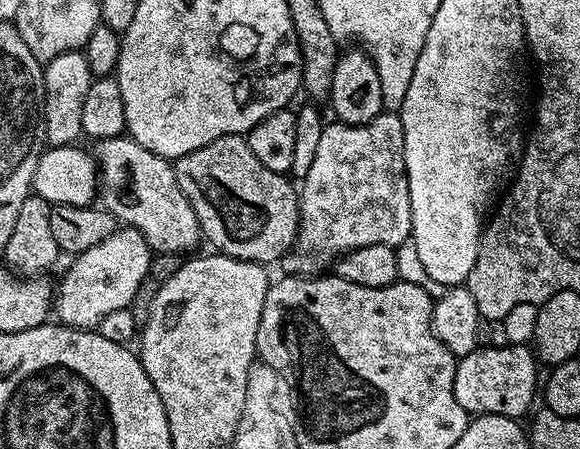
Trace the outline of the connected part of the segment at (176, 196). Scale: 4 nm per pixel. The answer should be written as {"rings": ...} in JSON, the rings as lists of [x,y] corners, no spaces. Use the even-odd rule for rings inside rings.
{"rings":[[[129,135],[95,141],[93,147],[93,156],[99,171],[97,197],[102,208],[112,213],[116,222],[136,229],[147,240],[147,246],[159,255],[183,255],[186,249],[193,248],[201,241],[197,215],[189,199],[185,199],[175,178],[174,164],[168,158],[141,147]]]}

